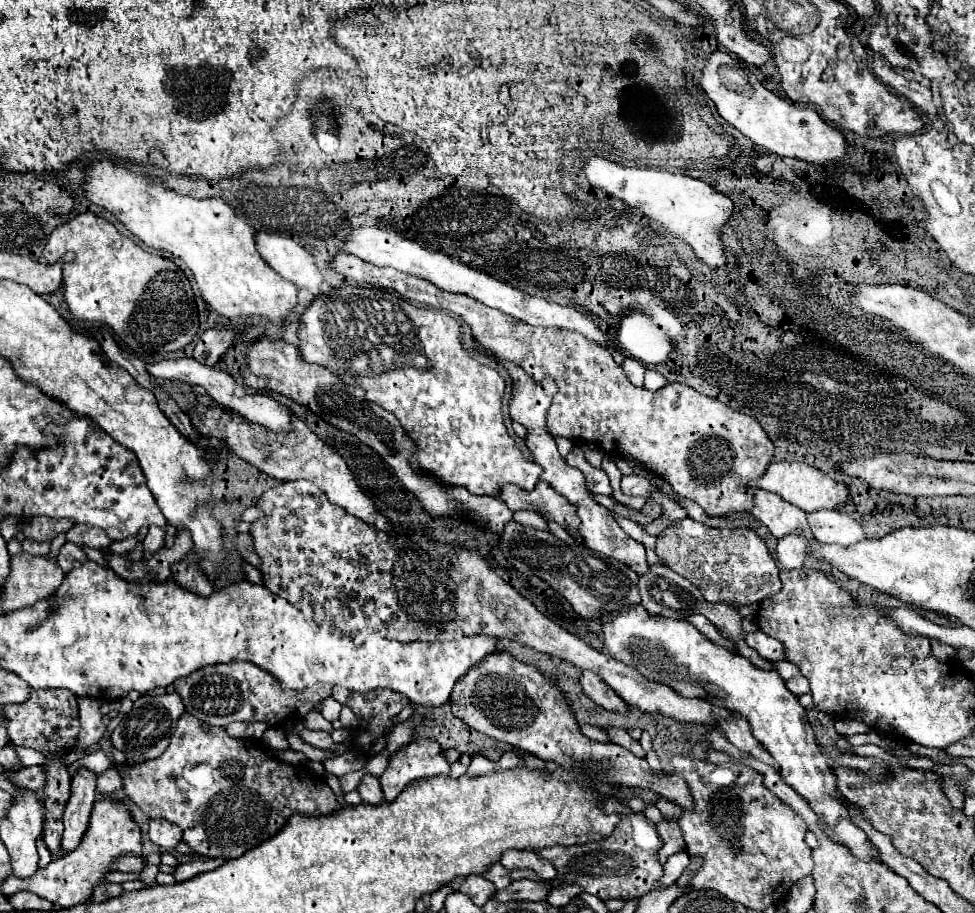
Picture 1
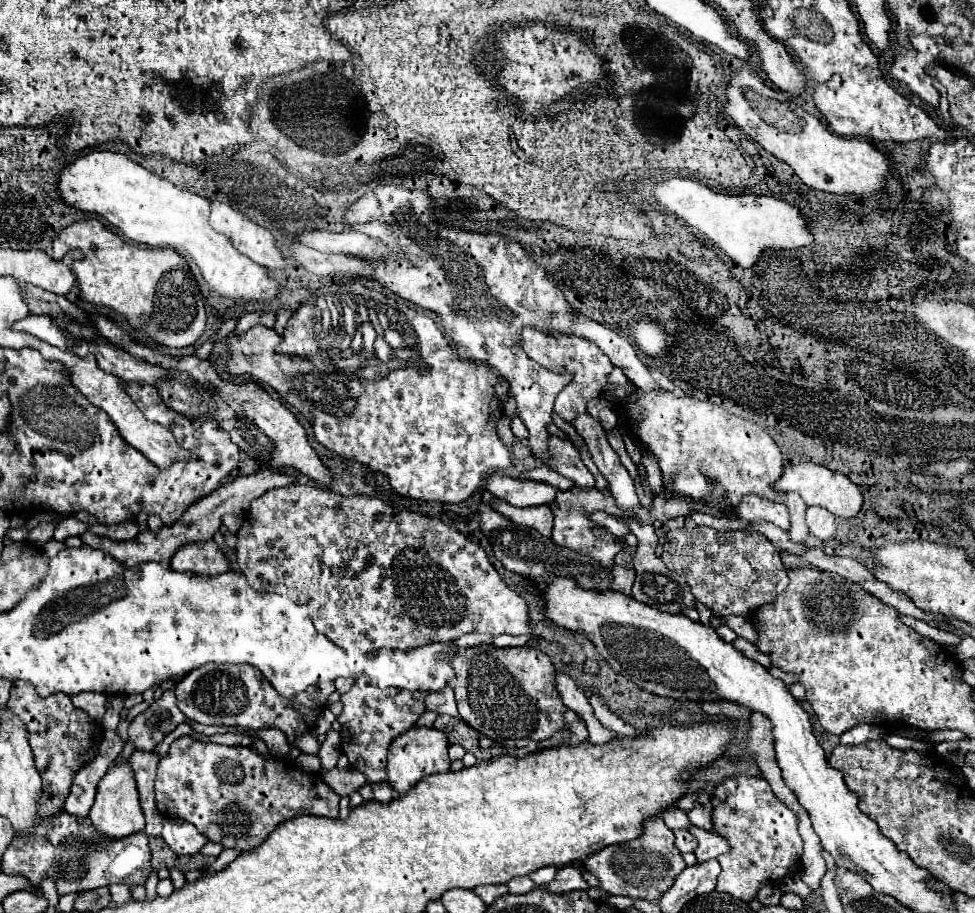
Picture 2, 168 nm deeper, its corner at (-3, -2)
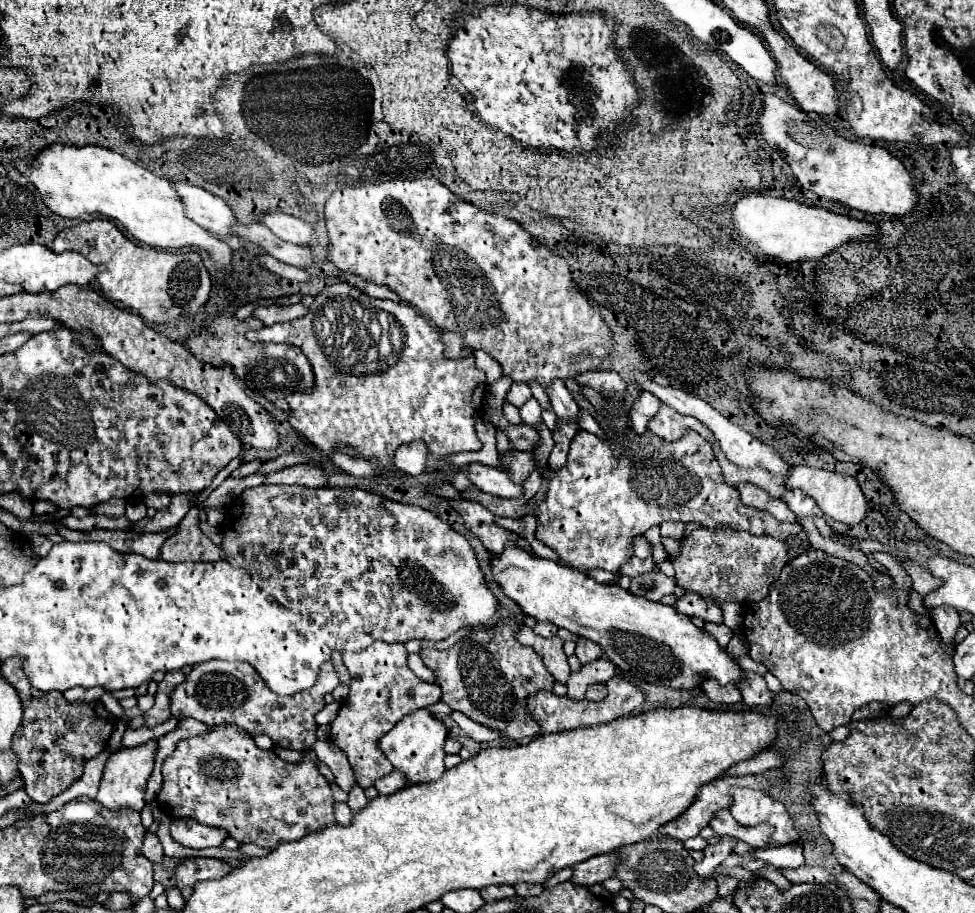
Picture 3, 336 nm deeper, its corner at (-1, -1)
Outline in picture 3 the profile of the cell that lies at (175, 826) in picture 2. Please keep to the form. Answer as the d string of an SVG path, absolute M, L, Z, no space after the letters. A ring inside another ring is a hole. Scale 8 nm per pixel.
M174 819L170 823L170 837L190 849L204 849L204 847L218 847L228 837L222 829L212 829L200 825L192 819Z

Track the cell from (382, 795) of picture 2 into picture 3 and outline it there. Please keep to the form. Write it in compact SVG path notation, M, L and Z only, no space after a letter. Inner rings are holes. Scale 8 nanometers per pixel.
M396 771L374 783L374 787L378 789L380 795L392 795L392 793L404 789L406 785L408 785L408 781L404 781L404 777L400 777L400 773L396 773Z

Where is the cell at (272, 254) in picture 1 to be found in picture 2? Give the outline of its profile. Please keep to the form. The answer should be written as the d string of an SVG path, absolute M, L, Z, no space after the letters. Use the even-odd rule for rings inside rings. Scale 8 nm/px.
M210 200L210 226L220 234L226 234L232 246L256 264L276 270L286 268L286 258L274 244L272 234L232 206Z

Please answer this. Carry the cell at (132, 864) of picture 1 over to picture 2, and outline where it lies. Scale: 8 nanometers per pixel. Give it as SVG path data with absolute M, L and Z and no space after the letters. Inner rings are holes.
M54 814L54 818L38 818L38 834L30 842L22 842L14 838L2 856L2 872L6 874L20 874L32 882L34 892L42 896L40 884L44 878L50 878L56 884L56 890L60 896L64 894L74 894L74 892L84 892L84 890L94 890L100 886L110 886L110 884L144 884L152 872L150 864L150 848L148 848L148 836L146 834L132 834L132 838L118 838L118 842L106 842L102 834L94 834L94 826L90 826L90 818L82 818L78 822L76 818L70 818L70 814Z

